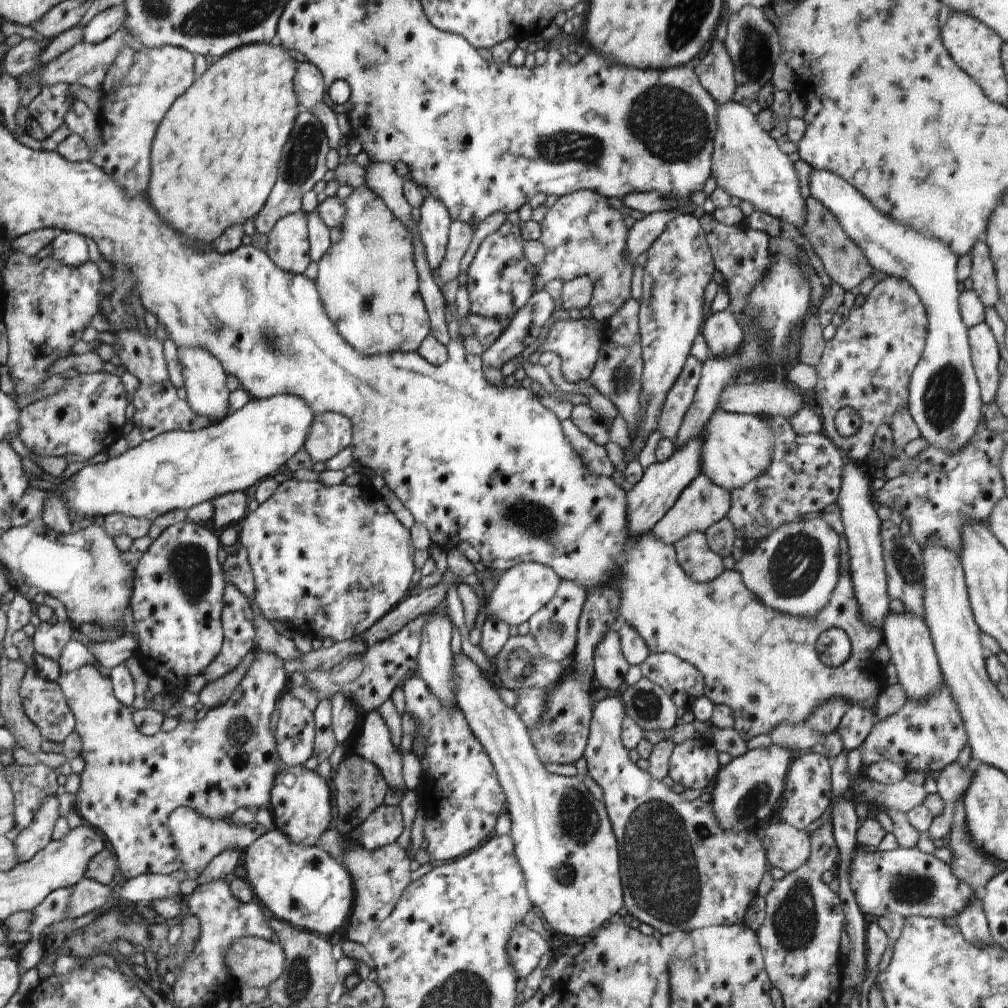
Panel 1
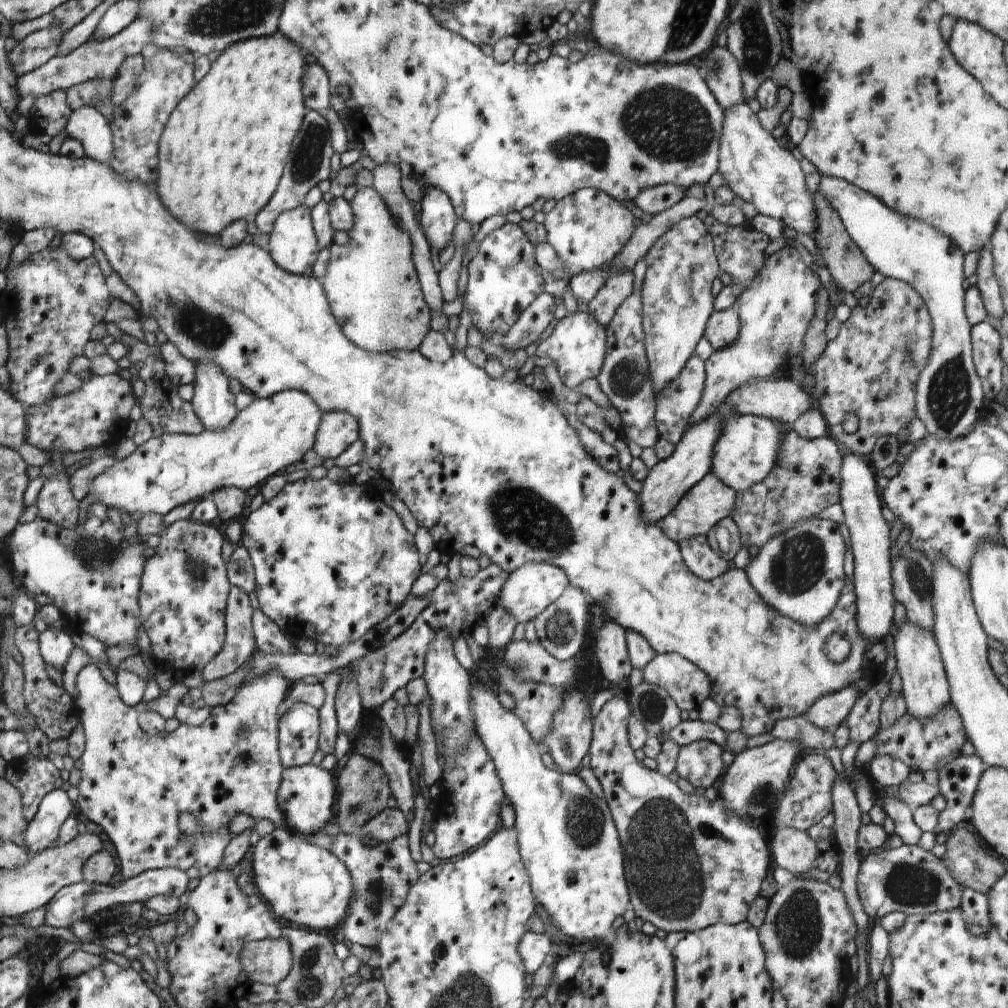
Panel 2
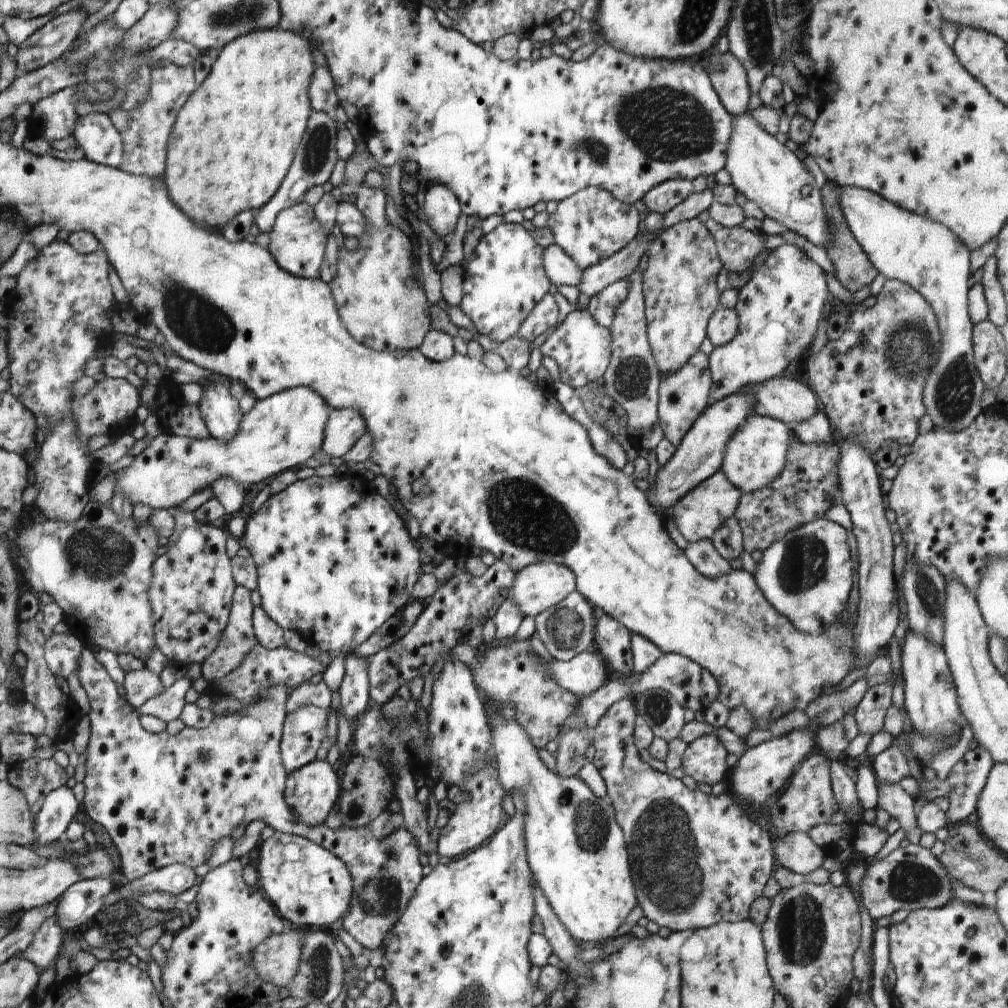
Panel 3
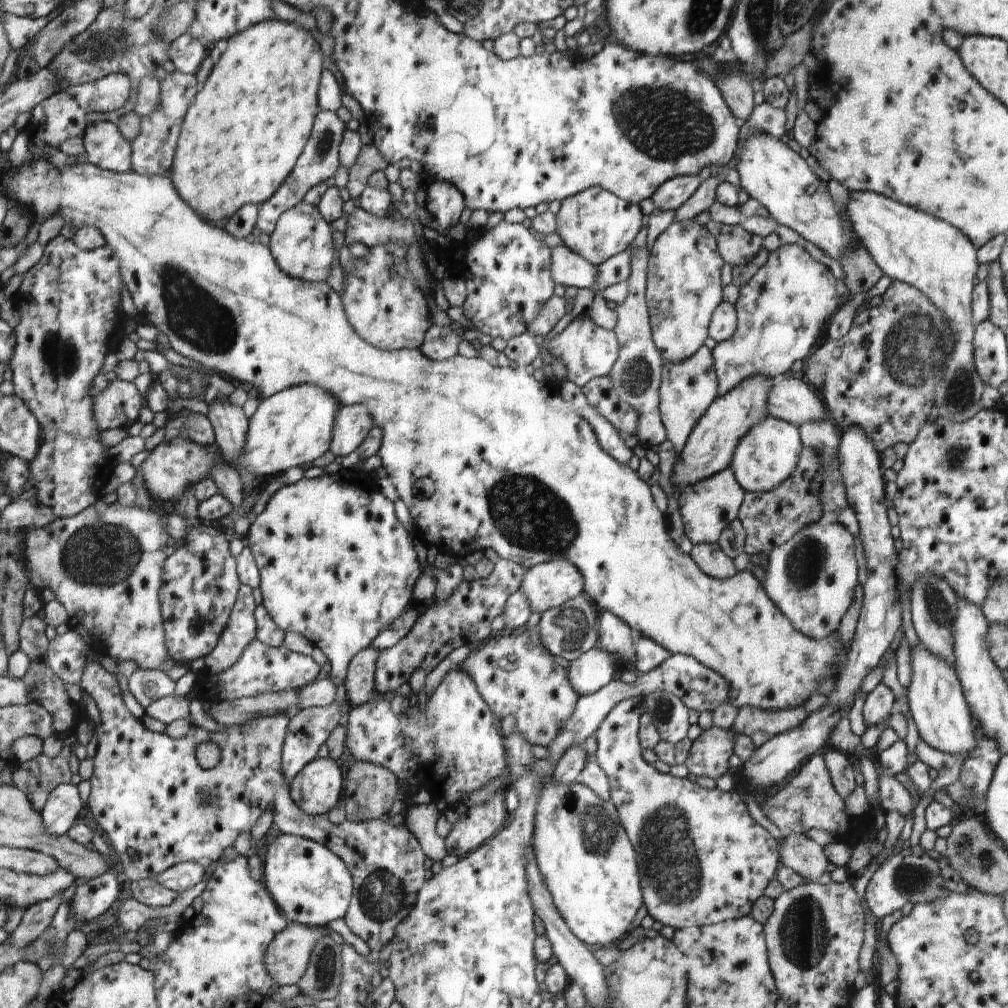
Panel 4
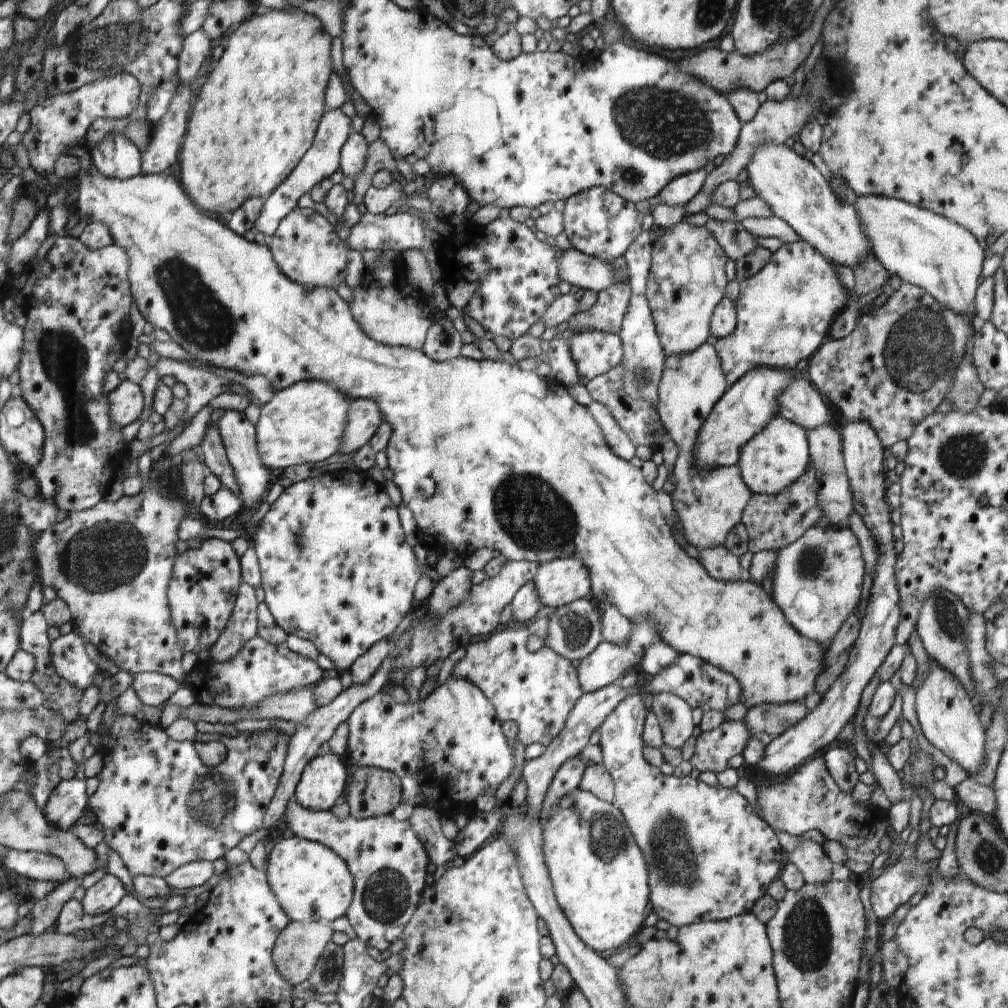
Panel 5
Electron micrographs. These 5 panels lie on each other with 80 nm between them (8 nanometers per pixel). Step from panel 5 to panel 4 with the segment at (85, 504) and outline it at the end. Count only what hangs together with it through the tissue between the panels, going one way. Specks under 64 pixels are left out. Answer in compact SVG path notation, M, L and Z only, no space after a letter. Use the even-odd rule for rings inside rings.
M58 235L45 246L40 263L23 274L19 287L26 302L15 328L15 350L8 368L12 369L13 394L23 399L42 424L42 444L38 456L31 462L31 471L36 480L36 500L52 510L56 519L76 517L98 501L100 468L112 468L112 462L104 456L104 446L98 442L100 428L95 423L94 403L88 389L110 350L110 328L112 324L118 325L120 273L119 259L108 245L83 251L72 239Z

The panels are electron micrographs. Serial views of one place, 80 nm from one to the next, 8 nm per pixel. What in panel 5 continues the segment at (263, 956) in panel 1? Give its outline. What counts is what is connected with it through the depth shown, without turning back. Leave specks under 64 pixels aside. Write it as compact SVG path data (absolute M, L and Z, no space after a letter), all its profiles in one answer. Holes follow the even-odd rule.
M292 921L284 936L280 936L280 946L276 946L276 962L284 970L284 978L296 986L310 978L320 954L326 944L332 942L334 934L330 923Z

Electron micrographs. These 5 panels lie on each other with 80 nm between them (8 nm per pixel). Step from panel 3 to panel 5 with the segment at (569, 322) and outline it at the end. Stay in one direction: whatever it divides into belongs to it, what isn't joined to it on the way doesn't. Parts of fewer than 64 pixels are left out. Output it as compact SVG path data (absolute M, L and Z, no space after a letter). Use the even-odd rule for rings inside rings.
M596 330L576 332L570 336L568 344L572 360L578 368L580 383L584 385L614 368L624 358L622 342L617 334Z

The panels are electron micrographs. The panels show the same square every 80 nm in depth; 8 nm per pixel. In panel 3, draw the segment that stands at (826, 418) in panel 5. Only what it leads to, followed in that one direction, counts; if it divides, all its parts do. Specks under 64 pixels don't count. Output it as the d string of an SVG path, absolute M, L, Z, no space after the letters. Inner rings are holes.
M778 376L752 386L758 400L752 414L770 417L794 425L811 417L817 410L816 395L806 380Z

